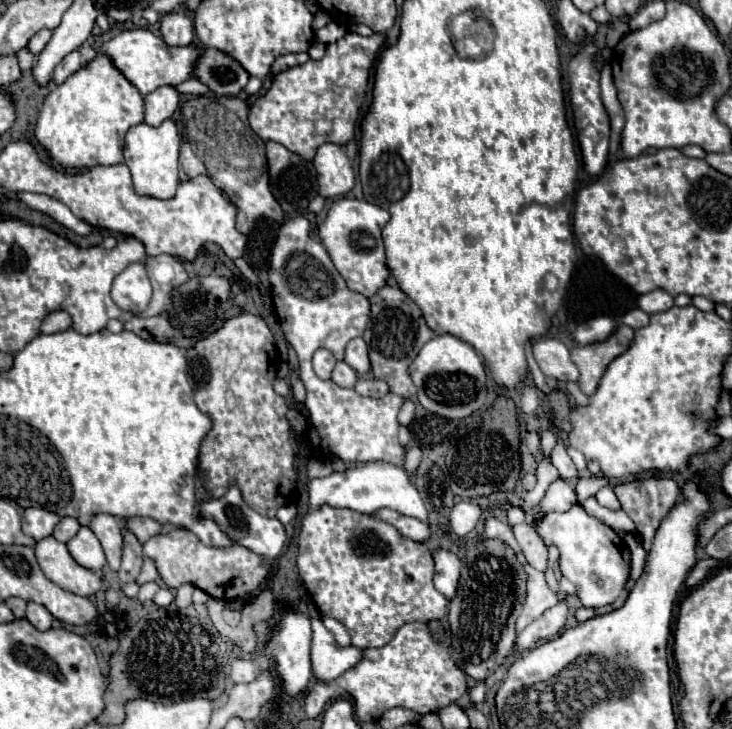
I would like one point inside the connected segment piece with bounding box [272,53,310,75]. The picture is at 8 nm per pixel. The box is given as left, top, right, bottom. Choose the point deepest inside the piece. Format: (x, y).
(291, 60)

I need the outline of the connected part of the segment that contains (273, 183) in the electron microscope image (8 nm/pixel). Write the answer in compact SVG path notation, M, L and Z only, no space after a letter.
M268 141L266 143L266 157L268 157L268 175L270 175L270 189L274 199L280 203L284 215L294 217L306 213L308 203L316 197L318 193L318 183L316 183L316 171L310 161L304 161L300 155L288 151L280 143Z

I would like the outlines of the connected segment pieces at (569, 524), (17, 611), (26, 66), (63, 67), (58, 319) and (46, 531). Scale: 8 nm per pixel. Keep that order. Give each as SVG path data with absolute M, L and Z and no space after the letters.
M580 505L568 513L550 513L540 521L538 527L546 545L558 545L560 549L560 571L576 585L578 597L584 607L602 607L614 603L622 593L630 575L630 551L614 529L588 515Z
M10 597L10 599L6 599L4 603L12 609L12 613L16 615L16 619L22 619L22 617L24 617L24 611L26 611L26 601L24 601L24 599L20 599L20 597Z
M20 49L20 51L16 53L16 57L18 57L18 65L20 65L22 73L30 71L30 69L32 69L32 65L34 65L34 61L36 61L36 57L34 57L32 53L28 53L26 49Z
M72 51L72 53L70 53L70 55L56 67L52 83L54 83L54 85L64 83L64 81L66 81L70 75L74 75L82 65L84 65L84 59L82 59L80 51Z
M54 311L54 313L50 313L50 315L44 319L40 331L42 331L44 335L50 335L50 333L66 331L66 329L70 329L70 325L72 325L72 319L70 319L70 315L68 315L66 311Z
M29 507L24 511L22 517L22 531L30 537L34 537L36 541L52 535L56 523L60 521L60 517L56 513L50 513L42 507Z

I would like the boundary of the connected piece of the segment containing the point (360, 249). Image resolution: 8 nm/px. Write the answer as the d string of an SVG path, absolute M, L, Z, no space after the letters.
M346 197L346 199L336 201L330 207L328 217L318 227L320 239L326 245L346 285L352 291L362 293L364 297L372 297L374 293L378 293L378 289L382 289L382 285L386 285L390 277L390 269L386 265L386 255L384 255L384 245L382 245L382 235L380 235L388 219L390 219L390 213L386 209L372 205L364 199L358 201L358 199Z

